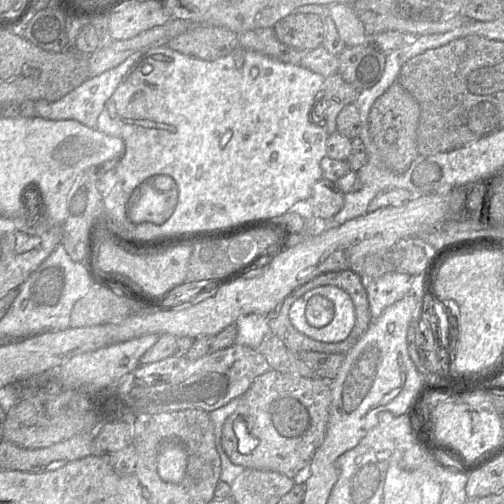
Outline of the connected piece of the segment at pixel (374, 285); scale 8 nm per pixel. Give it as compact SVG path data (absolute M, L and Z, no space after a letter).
M390 272L373 281L363 281L373 320L378 318L388 306L401 300L407 295L414 283L414 279L415 276L406 273Z

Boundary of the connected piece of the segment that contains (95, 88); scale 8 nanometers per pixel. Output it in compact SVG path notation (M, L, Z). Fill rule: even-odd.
M142 52L133 53L119 66L100 74L99 76L90 77L80 86L76 87L57 101L35 101L36 115L48 120L77 120L90 128L96 128L97 119L103 111L106 102L110 99L126 73L142 54Z

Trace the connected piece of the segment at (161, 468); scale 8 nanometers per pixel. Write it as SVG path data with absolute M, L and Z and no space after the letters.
M165 440L158 454L158 473L162 480L179 483L187 467L187 452L179 440Z

